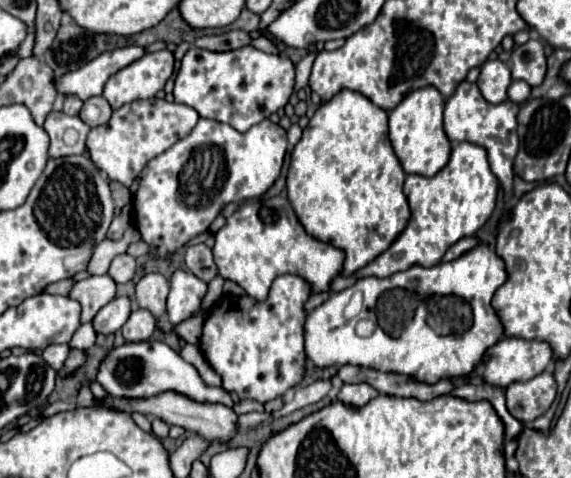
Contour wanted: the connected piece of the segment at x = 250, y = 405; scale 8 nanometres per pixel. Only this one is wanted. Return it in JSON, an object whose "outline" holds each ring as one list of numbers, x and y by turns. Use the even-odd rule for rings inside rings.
{"outline":[[240,400,234,404,236,414,248,414,248,412,262,412,264,405,256,400]]}

